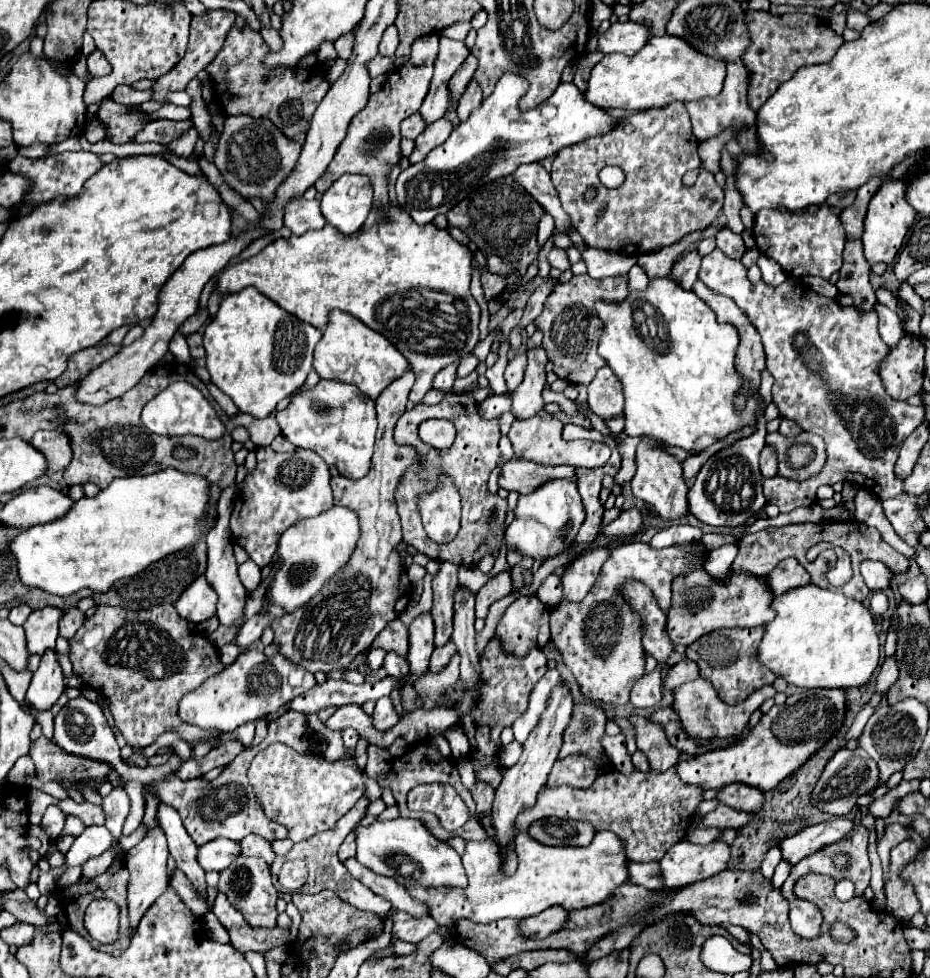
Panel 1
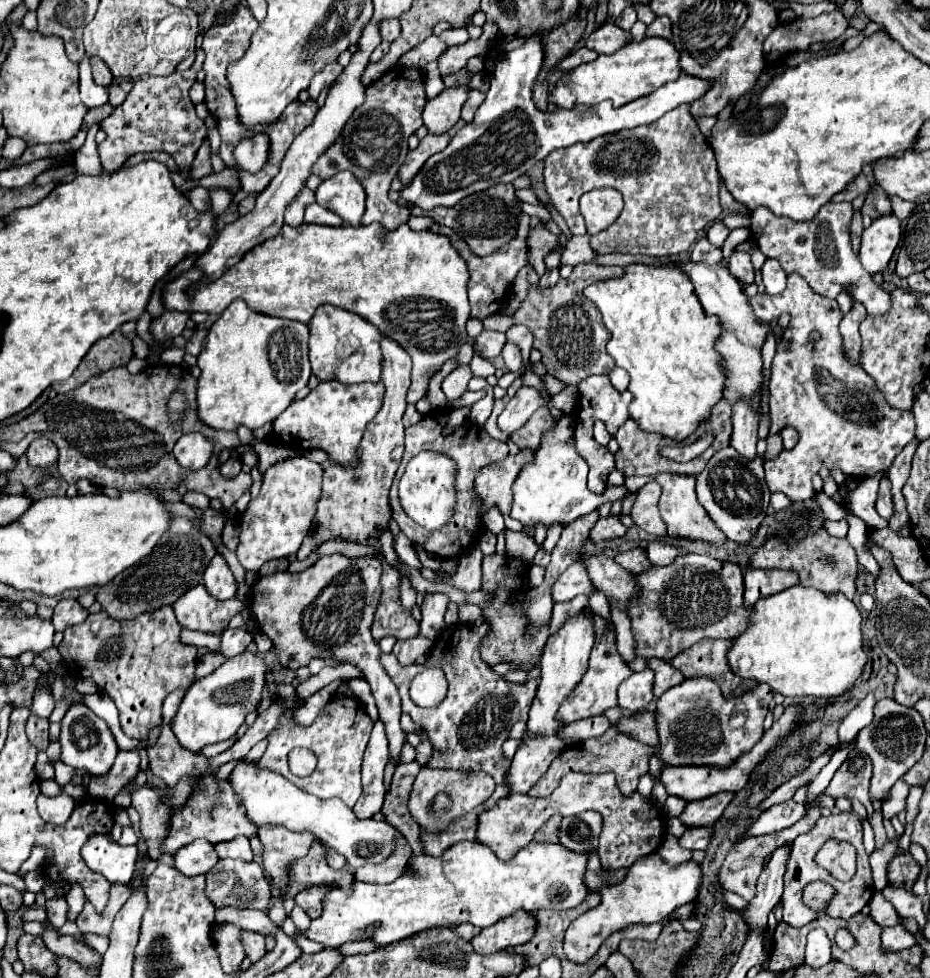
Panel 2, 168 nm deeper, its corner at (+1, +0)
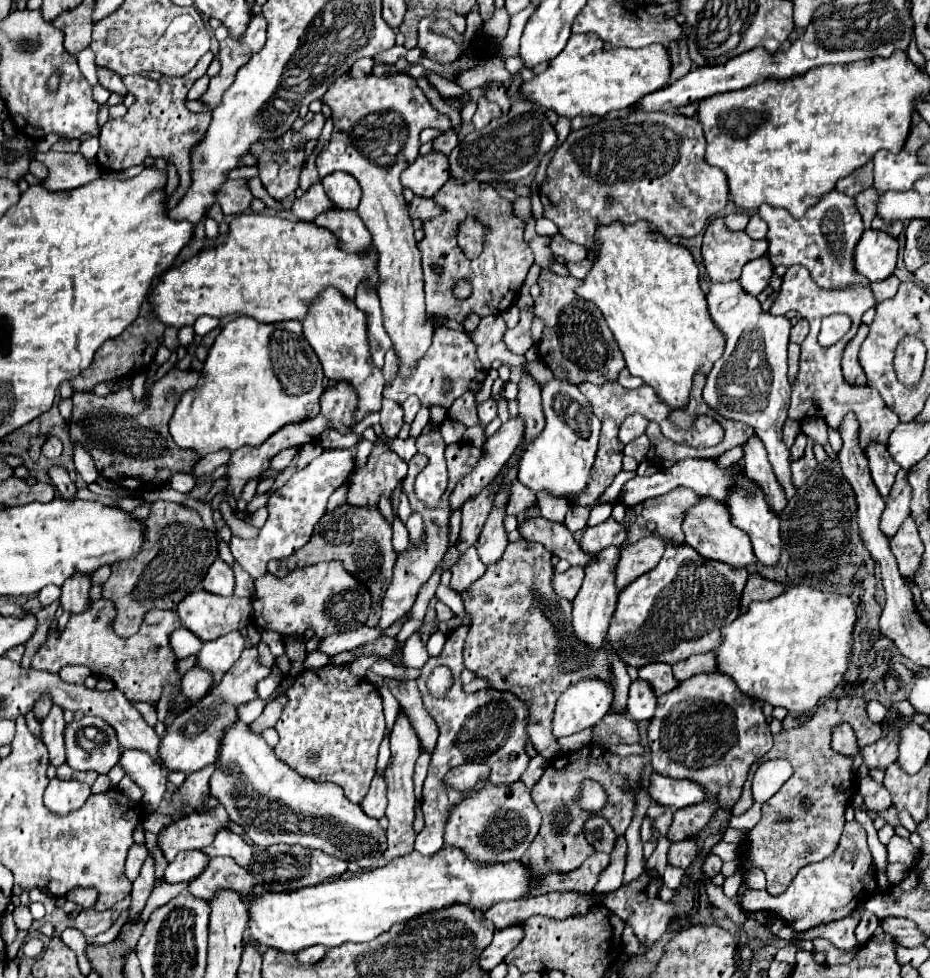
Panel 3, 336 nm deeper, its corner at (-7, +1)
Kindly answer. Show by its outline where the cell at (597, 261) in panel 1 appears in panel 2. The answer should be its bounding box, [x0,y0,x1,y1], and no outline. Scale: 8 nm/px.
[562,235,596,265]

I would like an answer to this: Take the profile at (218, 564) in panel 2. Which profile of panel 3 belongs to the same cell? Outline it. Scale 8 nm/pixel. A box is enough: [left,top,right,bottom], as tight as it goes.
[202,560,234,596]

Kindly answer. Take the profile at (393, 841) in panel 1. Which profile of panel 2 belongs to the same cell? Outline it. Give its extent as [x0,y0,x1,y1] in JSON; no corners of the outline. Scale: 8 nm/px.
[230,759,398,871]

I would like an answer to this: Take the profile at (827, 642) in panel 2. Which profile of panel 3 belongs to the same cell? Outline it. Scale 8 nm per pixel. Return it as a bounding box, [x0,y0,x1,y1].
[716,586,856,712]

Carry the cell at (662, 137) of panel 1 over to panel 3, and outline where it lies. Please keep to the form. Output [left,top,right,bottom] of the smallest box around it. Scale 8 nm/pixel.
[540,112,728,248]

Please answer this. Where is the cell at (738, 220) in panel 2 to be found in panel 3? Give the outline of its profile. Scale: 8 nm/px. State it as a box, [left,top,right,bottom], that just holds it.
[746,214,768,238]

